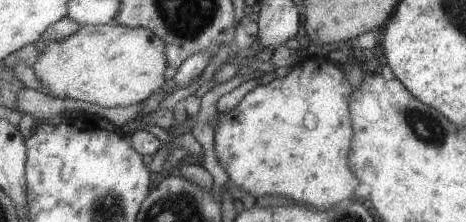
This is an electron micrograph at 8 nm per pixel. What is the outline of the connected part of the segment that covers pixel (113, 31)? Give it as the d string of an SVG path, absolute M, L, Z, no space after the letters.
M113 22L104 25L83 25L69 38L49 43L33 69L43 82L43 88L39 91L53 98L85 100L104 107L131 106L143 103L157 90L161 90L166 81L169 82L170 69L165 49L165 41L145 27L126 27Z

